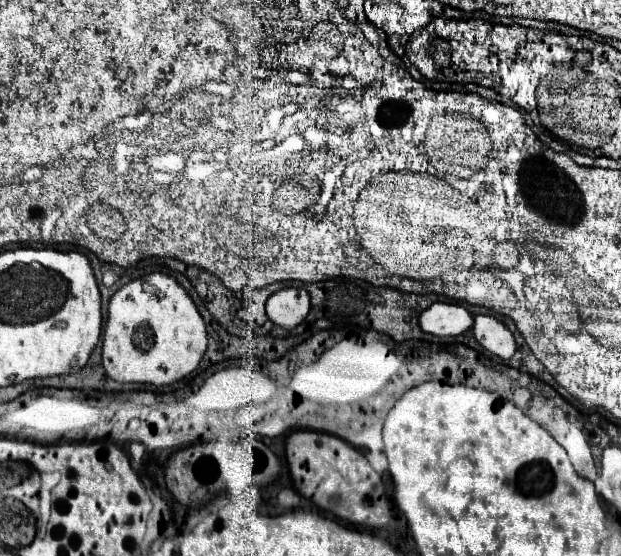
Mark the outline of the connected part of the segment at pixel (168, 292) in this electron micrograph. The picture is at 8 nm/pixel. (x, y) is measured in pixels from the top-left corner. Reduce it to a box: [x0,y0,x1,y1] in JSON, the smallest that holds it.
[102,273,208,385]

